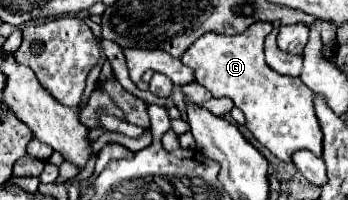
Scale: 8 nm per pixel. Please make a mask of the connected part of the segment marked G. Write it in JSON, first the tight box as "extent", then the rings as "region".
{"extent":[182,21,322,161],"region":[[[256,21],[256,25],[250,25],[240,35],[220,35],[220,33],[204,33],[200,41],[194,41],[188,51],[182,57],[182,63],[192,67],[196,73],[196,81],[204,85],[214,97],[230,97],[236,107],[242,109],[246,117],[246,127],[250,133],[264,145],[272,155],[276,155],[280,161],[292,161],[292,153],[300,149],[312,151],[316,157],[322,157],[322,129],[314,111],[314,93],[296,77],[286,77],[270,69],[264,61],[264,39],[272,31],[272,23],[268,21]]]}

